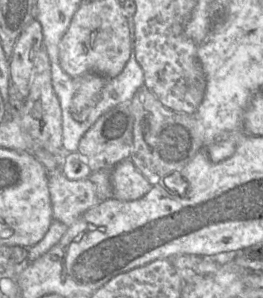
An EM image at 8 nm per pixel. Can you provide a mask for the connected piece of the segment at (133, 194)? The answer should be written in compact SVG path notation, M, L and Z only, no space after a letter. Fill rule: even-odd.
M130 158L120 161L111 169L111 184L112 196L121 201L140 199L152 187Z

